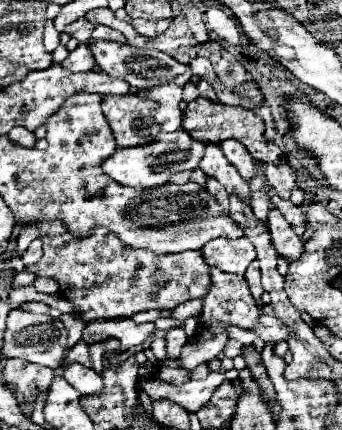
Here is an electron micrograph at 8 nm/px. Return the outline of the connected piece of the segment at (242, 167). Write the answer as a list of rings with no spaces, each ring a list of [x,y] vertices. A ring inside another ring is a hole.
[[[226,139],[220,143],[220,149],[224,151],[224,157],[238,169],[238,173],[248,179],[252,177],[252,173],[256,173],[254,169],[254,159],[250,157],[250,153],[246,151],[246,147],[236,141],[236,139]]]

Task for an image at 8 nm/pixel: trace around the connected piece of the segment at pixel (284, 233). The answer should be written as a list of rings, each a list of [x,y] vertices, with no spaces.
[[[270,209],[268,213],[268,229],[272,235],[272,245],[278,251],[278,255],[286,259],[298,259],[304,251],[304,243],[300,237],[292,231],[288,221],[282,217],[278,209]]]

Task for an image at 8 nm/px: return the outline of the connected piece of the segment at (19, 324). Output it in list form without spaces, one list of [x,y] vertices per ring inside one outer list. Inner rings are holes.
[[[24,311],[8,315],[8,323],[4,331],[4,345],[2,345],[4,357],[8,359],[18,357],[18,359],[24,359],[36,365],[58,369],[64,361],[66,345],[68,345],[68,333],[60,319],[50,317],[50,315],[30,315]]]

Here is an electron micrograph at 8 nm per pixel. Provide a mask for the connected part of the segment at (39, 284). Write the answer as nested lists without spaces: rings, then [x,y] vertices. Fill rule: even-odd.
[[[36,277],[34,281],[34,287],[40,291],[40,293],[48,293],[48,295],[54,295],[58,291],[58,285],[54,279],[48,279],[48,277]]]

